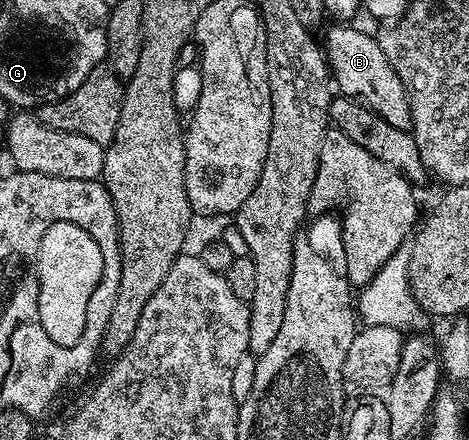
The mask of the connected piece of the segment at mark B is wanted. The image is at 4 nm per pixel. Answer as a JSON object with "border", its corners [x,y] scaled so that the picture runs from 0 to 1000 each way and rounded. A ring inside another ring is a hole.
{"border":[[[704,57],[697,59],[695,98],[691,89],[691,123],[695,150],[704,155],[710,186],[731,218],[772,234],[785,248],[793,248],[827,284],[842,293],[874,298],[883,286],[878,275],[878,248],[874,223],[827,130],[819,130],[819,111],[810,111],[804,86],[780,70],[761,70],[755,57]]]}

